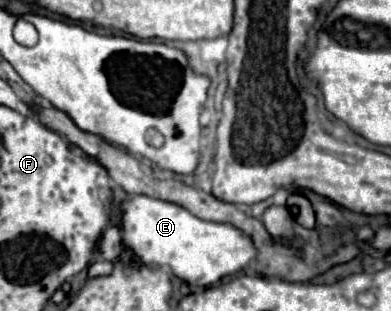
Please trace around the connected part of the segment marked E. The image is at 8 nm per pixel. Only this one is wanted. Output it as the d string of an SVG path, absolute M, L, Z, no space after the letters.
M128 196L120 202L120 232L124 246L146 266L168 266L174 276L188 284L210 286L224 276L236 274L256 256L252 240L234 226L212 226L186 208L150 196Z

